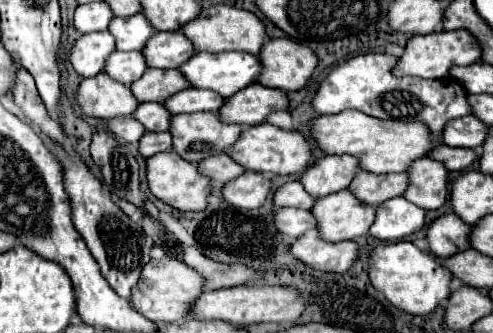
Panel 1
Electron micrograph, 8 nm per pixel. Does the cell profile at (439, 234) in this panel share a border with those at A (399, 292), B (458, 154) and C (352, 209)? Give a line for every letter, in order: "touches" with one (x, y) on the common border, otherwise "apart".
A: touches (435, 254)
B: apart
C: apart

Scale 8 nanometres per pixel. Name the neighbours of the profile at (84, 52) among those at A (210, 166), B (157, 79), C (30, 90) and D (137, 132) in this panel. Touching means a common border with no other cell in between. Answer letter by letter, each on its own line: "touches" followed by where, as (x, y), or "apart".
A: apart
B: apart
C: apart
D: apart

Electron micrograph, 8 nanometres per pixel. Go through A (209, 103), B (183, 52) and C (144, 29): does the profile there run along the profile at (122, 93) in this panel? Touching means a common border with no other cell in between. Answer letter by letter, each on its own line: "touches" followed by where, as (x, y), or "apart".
A: apart
B: apart
C: apart

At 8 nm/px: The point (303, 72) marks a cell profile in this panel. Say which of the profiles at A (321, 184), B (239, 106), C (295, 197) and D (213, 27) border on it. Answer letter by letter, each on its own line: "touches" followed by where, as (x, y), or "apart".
A: apart
B: touches (271, 87)
C: apart
D: touches (262, 46)

